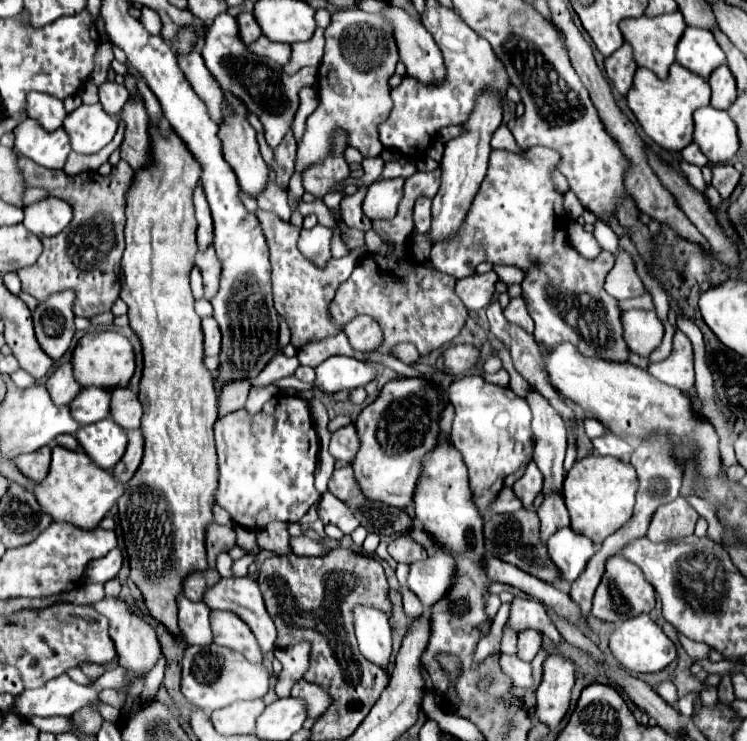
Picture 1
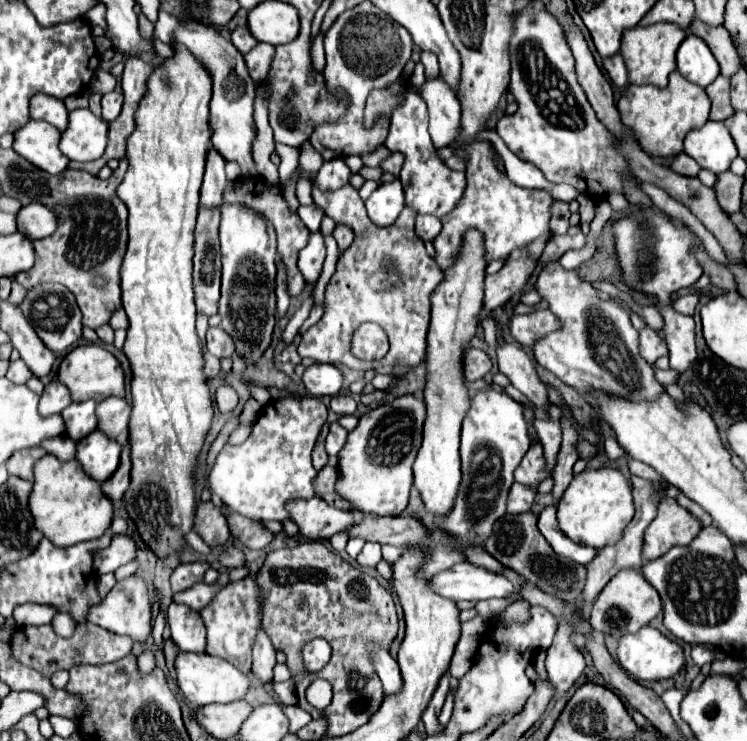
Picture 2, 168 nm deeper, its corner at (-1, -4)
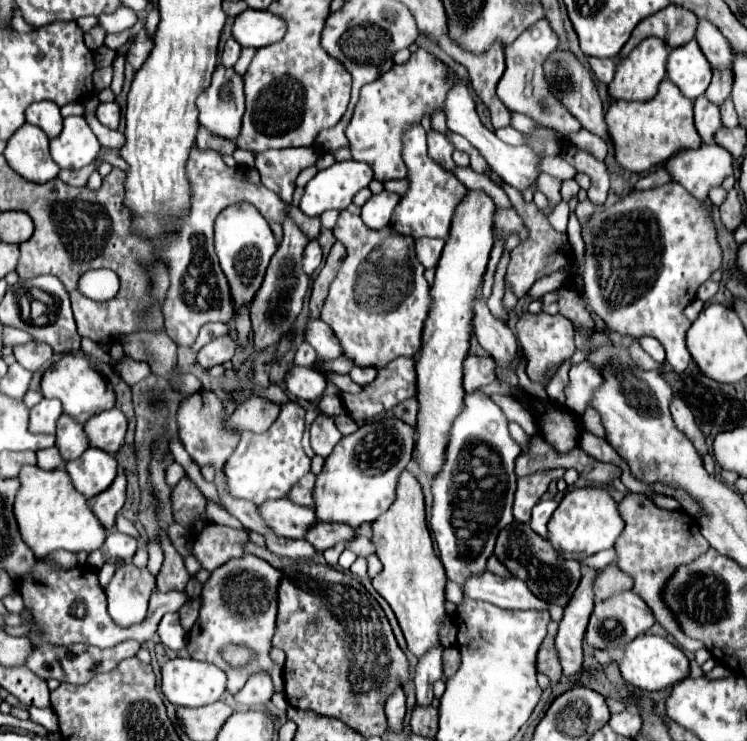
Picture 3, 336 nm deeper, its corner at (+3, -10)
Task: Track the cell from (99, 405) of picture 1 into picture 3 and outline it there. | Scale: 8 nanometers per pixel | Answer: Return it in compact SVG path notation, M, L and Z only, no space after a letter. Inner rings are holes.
M62 414L58 420L58 434L56 434L56 448L64 462L80 458L80 454L88 448L88 438L84 434L84 426L74 418Z

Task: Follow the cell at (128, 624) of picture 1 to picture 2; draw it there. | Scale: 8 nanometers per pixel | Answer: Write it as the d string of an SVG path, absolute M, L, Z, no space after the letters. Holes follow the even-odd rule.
M130 576L128 580L122 580L120 584L116 584L108 596L90 608L88 612L88 620L122 636L130 636L136 644L144 646L150 638L150 630L152 630L152 616L150 616L150 596L146 590L146 584L142 578L138 576Z

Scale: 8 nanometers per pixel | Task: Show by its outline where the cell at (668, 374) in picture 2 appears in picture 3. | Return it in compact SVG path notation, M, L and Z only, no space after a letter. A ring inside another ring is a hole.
M674 396L672 406L670 406L670 412L672 412L672 418L674 418L676 426L678 426L678 428L692 440L692 444L694 444L698 456L704 458L706 452L708 452L708 446L706 446L706 442L704 442L706 438L704 438L702 430L696 426L694 416L692 416L692 412L688 410L688 406L686 406L678 396Z

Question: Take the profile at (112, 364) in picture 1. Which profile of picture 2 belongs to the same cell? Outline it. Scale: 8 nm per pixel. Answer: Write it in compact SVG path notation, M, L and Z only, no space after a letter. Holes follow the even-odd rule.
M82 344L68 352L58 368L58 380L70 390L72 400L106 400L108 396L120 396L124 398L124 370L120 368L120 362L102 346L98 344Z

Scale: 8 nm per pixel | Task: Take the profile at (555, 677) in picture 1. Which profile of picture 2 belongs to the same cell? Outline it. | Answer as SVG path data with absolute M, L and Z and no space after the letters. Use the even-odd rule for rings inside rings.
M560 622L554 642L548 648L546 670L548 670L548 682L554 688L554 698L564 696L572 688L576 678L584 672L584 666L586 666L582 652L568 640L570 634L572 634L572 628Z

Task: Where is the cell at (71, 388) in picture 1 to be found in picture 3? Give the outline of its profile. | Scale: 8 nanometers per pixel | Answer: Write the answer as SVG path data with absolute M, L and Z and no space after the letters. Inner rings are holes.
M42 400L30 410L30 426L32 434L54 434L56 420L62 414L62 404L58 400Z

